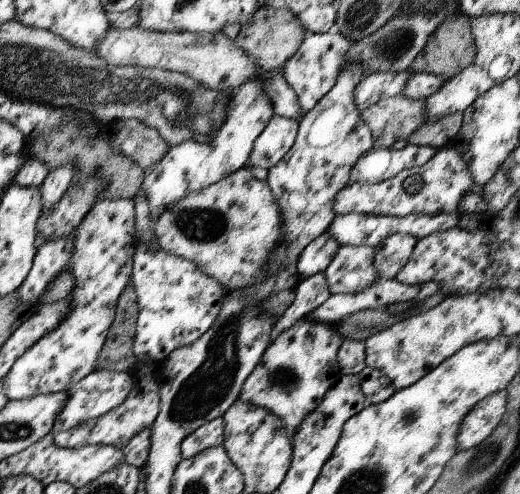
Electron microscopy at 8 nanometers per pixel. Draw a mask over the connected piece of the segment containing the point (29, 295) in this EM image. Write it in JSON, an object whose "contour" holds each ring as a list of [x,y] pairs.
{"contour":[[[74,232],[71,235],[68,235],[65,239],[57,239],[54,241],[41,241],[41,244],[39,244],[39,248],[36,250],[36,255],[34,256],[34,261],[31,267],[31,270],[29,271],[29,274],[24,278],[24,281],[21,283],[21,286],[18,288],[17,292],[19,293],[19,296],[21,297],[21,300],[25,304],[31,304],[34,308],[38,307],[38,298],[45,292],[45,288],[47,288],[47,285],[50,284],[50,282],[55,278],[58,277],[60,272],[67,270],[70,270],[70,265],[68,264],[70,259],[70,254],[72,251],[72,248],[74,247],[74,244],[72,243],[72,236],[74,235]]]}

